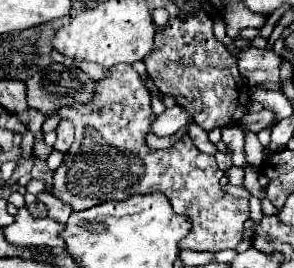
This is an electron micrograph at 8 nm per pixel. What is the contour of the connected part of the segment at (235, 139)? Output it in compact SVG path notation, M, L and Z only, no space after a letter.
M228 125L222 129L222 141L228 145L228 149L234 151L234 165L242 167L244 163L244 131L238 125Z

